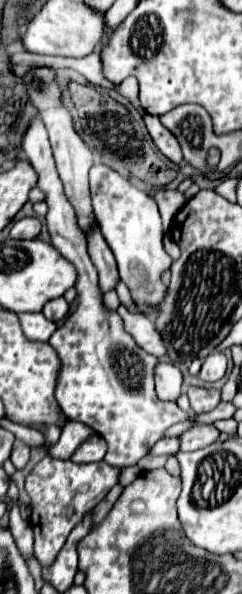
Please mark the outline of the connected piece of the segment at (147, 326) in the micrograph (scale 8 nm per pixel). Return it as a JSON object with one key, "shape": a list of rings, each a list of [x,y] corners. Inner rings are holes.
{"shape":[[[124,305],[118,307],[118,313],[120,317],[124,319],[124,327],[126,331],[136,339],[136,343],[148,351],[150,355],[154,357],[164,357],[166,351],[164,351],[164,341],[160,339],[160,333],[156,331],[156,325],[154,325],[154,319],[150,319],[148,315],[138,315],[138,313],[130,313]]]}

